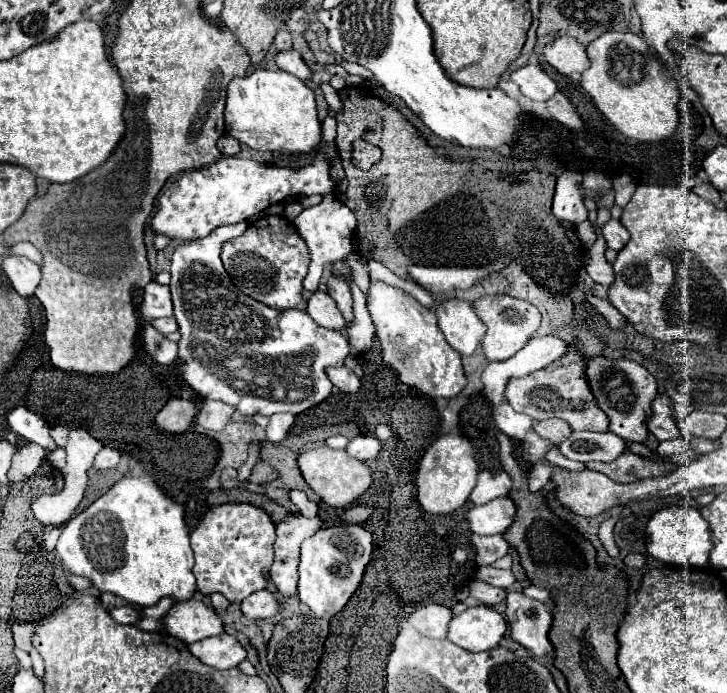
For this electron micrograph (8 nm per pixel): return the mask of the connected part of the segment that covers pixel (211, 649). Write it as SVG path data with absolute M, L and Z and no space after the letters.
M227 633L191 643L189 651L213 669L231 669L247 659L247 651L241 647L241 643Z

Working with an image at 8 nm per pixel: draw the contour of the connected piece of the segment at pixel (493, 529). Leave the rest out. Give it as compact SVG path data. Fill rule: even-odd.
M497 497L485 505L473 505L467 511L467 523L473 533L497 535L505 533L515 519L515 503L509 497Z

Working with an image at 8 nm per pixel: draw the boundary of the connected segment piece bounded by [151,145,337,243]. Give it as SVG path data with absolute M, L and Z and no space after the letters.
M321 145L313 165L301 169L287 169L251 159L223 157L201 169L185 171L173 183L167 183L159 197L159 209L153 215L151 229L155 235L165 235L173 241L193 241L207 237L221 225L249 221L253 215L263 213L269 205L281 203L295 195L327 195L333 193L335 181L329 177L331 159L337 157L335 145Z

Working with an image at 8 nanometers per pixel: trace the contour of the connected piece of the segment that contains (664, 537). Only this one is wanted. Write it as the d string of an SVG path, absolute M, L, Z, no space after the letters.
M673 505L657 511L645 529L645 545L651 557L663 563L675 563L675 565L691 565L691 567L703 567L707 565L707 557L711 551L711 531L707 521L701 517L697 507L687 505Z

